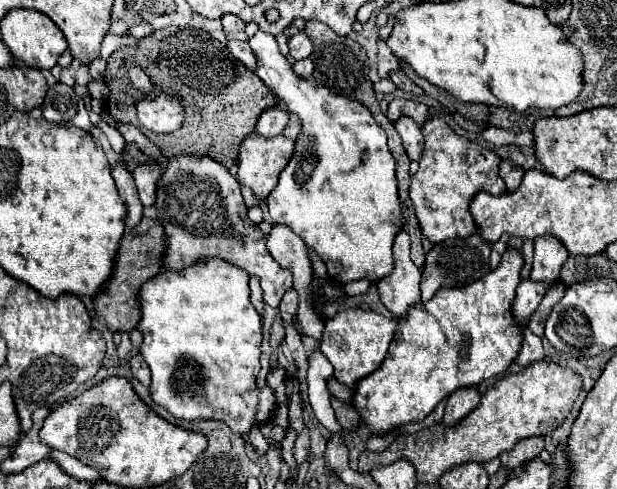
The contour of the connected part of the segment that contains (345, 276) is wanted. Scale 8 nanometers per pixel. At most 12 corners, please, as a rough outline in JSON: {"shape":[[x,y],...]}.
{"shape":[[256,74],[302,124],[266,200],[340,284],[388,276],[396,162],[364,104]]}

